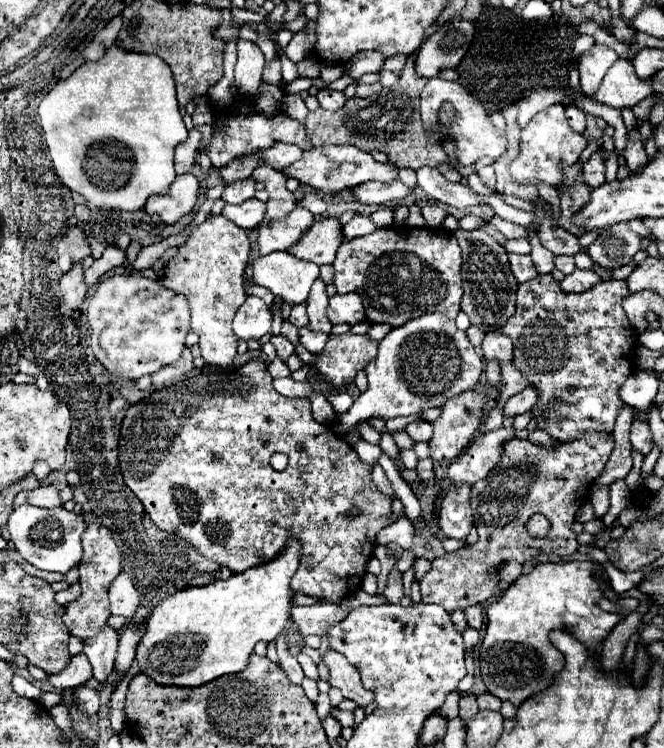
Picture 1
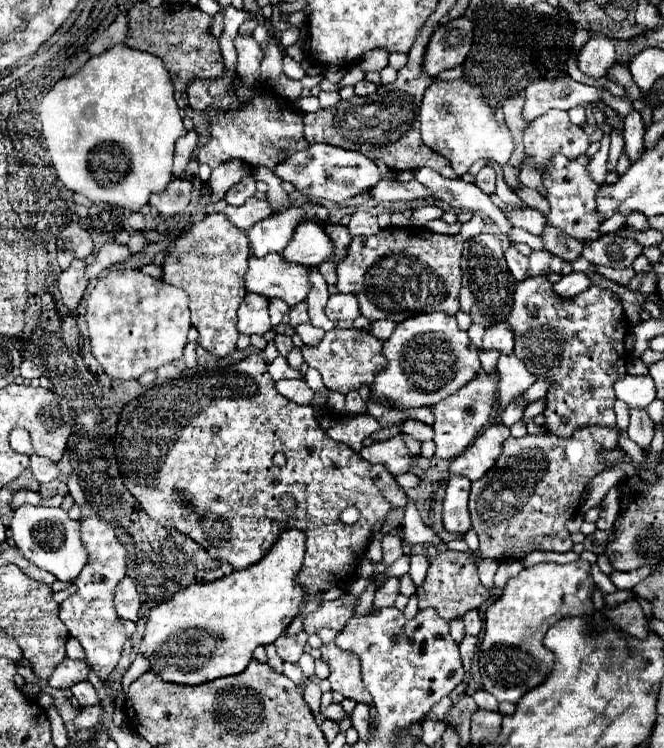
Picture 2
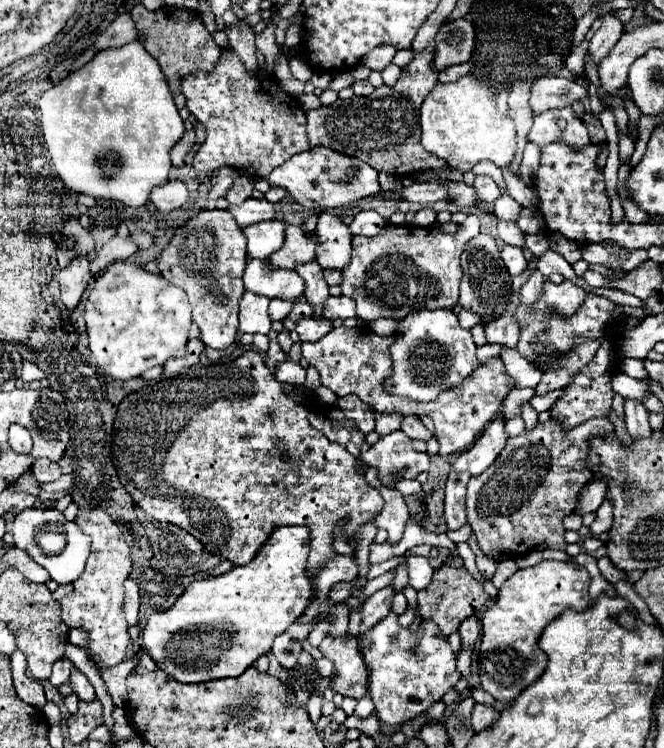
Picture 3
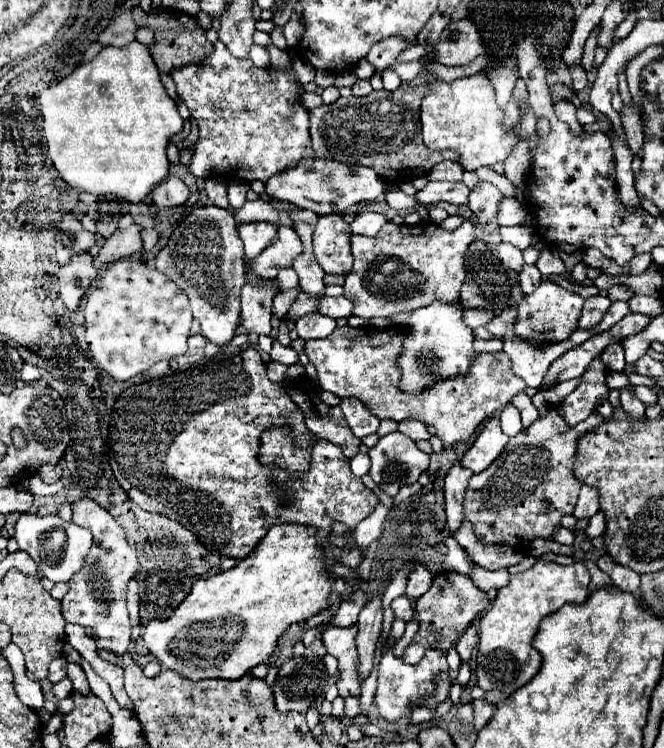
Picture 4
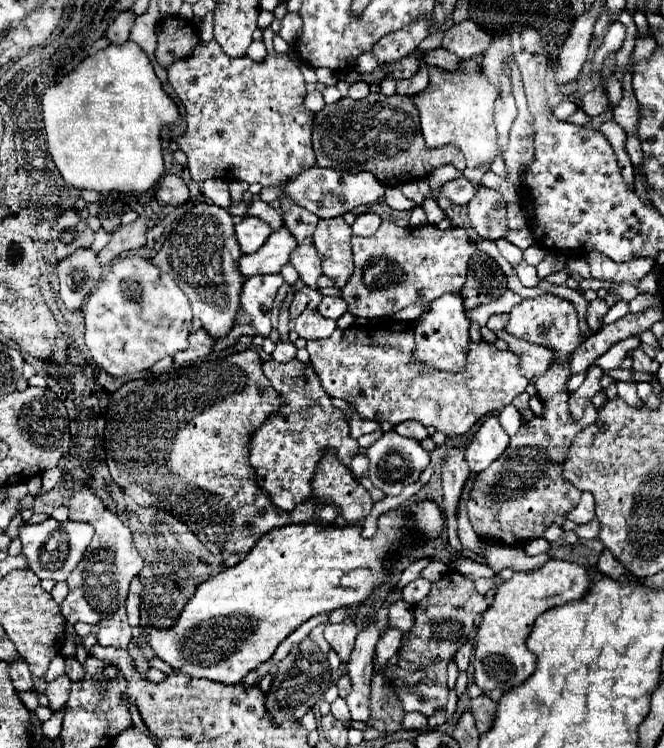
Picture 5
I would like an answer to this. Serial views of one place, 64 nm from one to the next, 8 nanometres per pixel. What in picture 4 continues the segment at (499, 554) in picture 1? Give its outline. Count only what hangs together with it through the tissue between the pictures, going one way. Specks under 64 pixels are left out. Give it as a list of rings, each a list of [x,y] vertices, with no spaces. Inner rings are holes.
[[[560,406],[548,410],[546,416],[534,420],[520,434],[510,438],[506,450],[484,472],[474,474],[466,488],[464,516],[472,522],[482,542],[526,546],[534,536],[552,540],[560,528],[560,518],[574,512],[582,484],[572,474],[576,442],[586,430],[602,424],[602,416],[594,414],[578,426],[568,426],[560,414]],[[456,572],[436,576],[430,590],[416,600],[416,620],[418,620],[420,628],[418,628],[412,644],[404,650],[402,660],[408,664],[418,664],[424,658],[424,652],[430,648],[448,652],[452,646],[458,644],[458,640],[466,632],[466,628],[470,624],[474,624],[474,620],[486,608],[488,608],[486,592],[478,590],[468,576],[456,574]]]

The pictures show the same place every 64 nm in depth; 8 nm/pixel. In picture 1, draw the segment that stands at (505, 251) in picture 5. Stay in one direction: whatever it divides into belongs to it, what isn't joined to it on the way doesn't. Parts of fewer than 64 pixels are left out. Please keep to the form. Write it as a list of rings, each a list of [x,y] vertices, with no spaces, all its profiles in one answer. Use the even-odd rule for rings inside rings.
[[[508,254],[508,258],[510,258],[512,274],[516,276],[516,280],[518,280],[518,282],[528,282],[530,278],[536,278],[536,276],[538,276],[530,256],[522,256],[522,254]]]

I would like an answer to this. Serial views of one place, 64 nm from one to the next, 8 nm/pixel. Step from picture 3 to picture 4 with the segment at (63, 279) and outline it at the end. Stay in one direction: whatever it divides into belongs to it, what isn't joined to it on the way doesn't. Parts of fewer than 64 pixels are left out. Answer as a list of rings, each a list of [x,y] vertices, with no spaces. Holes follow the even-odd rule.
[[[88,252],[76,254],[70,258],[68,264],[60,266],[58,282],[60,282],[60,296],[68,310],[76,310],[84,292],[90,288],[92,280],[98,276],[98,270],[92,264],[92,256]]]

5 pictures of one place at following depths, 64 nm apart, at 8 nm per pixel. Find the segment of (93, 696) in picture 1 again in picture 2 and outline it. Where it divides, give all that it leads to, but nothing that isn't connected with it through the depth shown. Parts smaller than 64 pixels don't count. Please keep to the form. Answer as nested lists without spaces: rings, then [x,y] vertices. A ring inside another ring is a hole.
[[[88,680],[76,682],[70,690],[72,690],[72,694],[78,698],[80,706],[94,706],[94,704],[98,704],[96,690],[94,690],[94,686],[92,686]]]

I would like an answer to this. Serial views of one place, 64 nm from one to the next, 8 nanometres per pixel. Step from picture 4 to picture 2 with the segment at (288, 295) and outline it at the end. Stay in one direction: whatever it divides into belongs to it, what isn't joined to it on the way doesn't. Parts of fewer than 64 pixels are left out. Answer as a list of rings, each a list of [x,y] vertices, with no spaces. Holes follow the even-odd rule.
[[[272,298],[269,300],[269,315],[272,325],[281,323],[282,317],[290,310],[290,307],[281,299]]]

